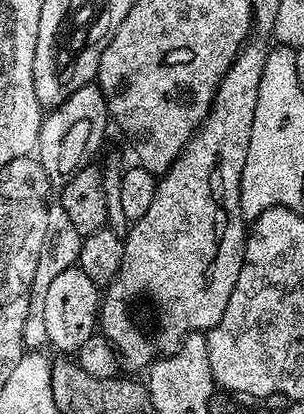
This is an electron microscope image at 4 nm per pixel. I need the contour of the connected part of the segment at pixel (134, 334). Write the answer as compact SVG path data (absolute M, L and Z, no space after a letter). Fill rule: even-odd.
M248 37L242 48L237 52L233 64L225 72L219 87L215 89L215 98L211 102L211 111L207 114L206 120L199 125L198 130L191 135L186 148L179 153L175 163L167 169L158 179L153 200L150 201L149 208L139 219L130 223L131 231L123 238L123 255L121 256L121 268L117 276L107 283L101 294L99 304L98 329L104 338L111 341L115 347L116 355L124 367L131 370L146 371L152 362L158 362L160 358L166 358L183 343L190 334L206 332L215 327L225 316L225 304L229 304L229 296L233 296L233 288L237 284L237 276L241 276L241 264L243 263L243 253L247 247L248 227L241 212L241 200L239 199L239 189L241 188L241 176L245 168L245 160L249 156L249 144L251 143L251 133L253 132L253 116L257 112L257 88L261 88L261 72L265 72L265 60L269 49L269 42L263 38Z

